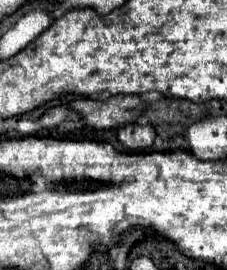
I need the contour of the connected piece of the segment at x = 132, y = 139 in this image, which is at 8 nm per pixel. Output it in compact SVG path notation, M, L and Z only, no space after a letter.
M124 124L118 130L118 140L130 150L146 150L154 144L156 132L152 124Z

